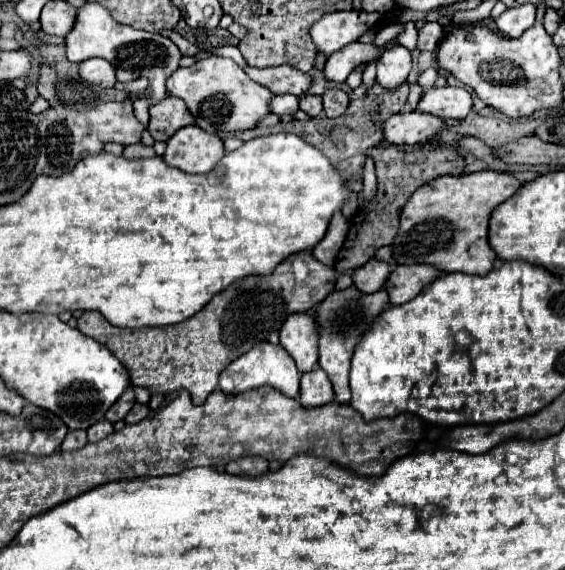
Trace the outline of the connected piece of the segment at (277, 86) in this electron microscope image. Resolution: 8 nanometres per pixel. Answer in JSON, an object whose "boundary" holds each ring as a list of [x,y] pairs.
{"boundary":[[[245,65],[243,69],[255,83],[269,87],[269,91],[273,91],[275,95],[283,95],[283,93],[303,95],[311,87],[311,77],[307,73],[295,71],[293,67],[287,67],[287,65],[269,67],[269,69],[257,69],[257,67]]]}

